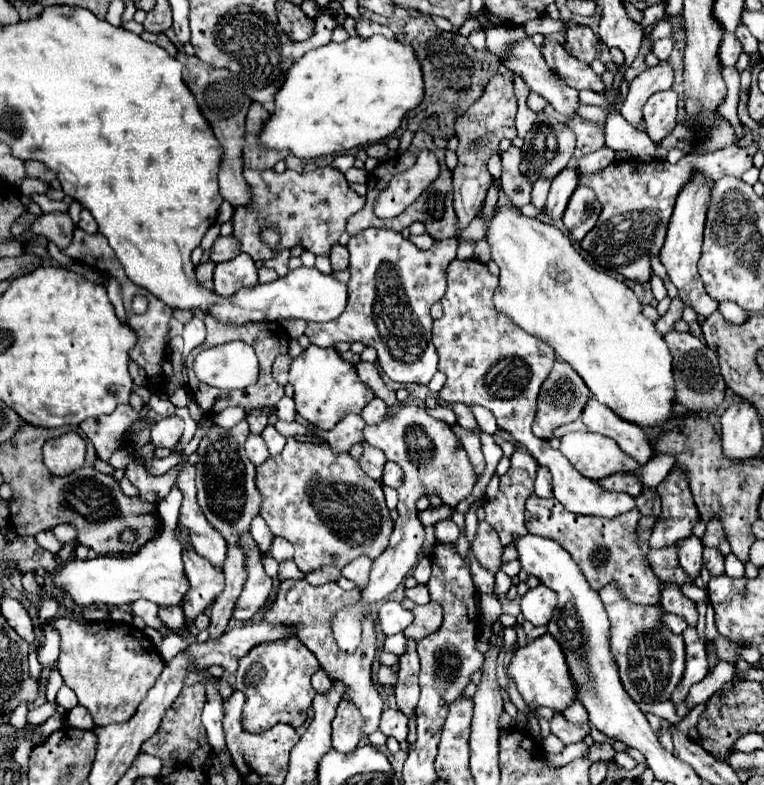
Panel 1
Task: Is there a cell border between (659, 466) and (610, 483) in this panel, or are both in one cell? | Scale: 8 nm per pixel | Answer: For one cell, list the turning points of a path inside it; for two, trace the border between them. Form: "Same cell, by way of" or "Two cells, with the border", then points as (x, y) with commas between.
Two cells, with the border (623, 472), (636, 477), (637, 480), (640, 480), (640, 483), (643, 486)

